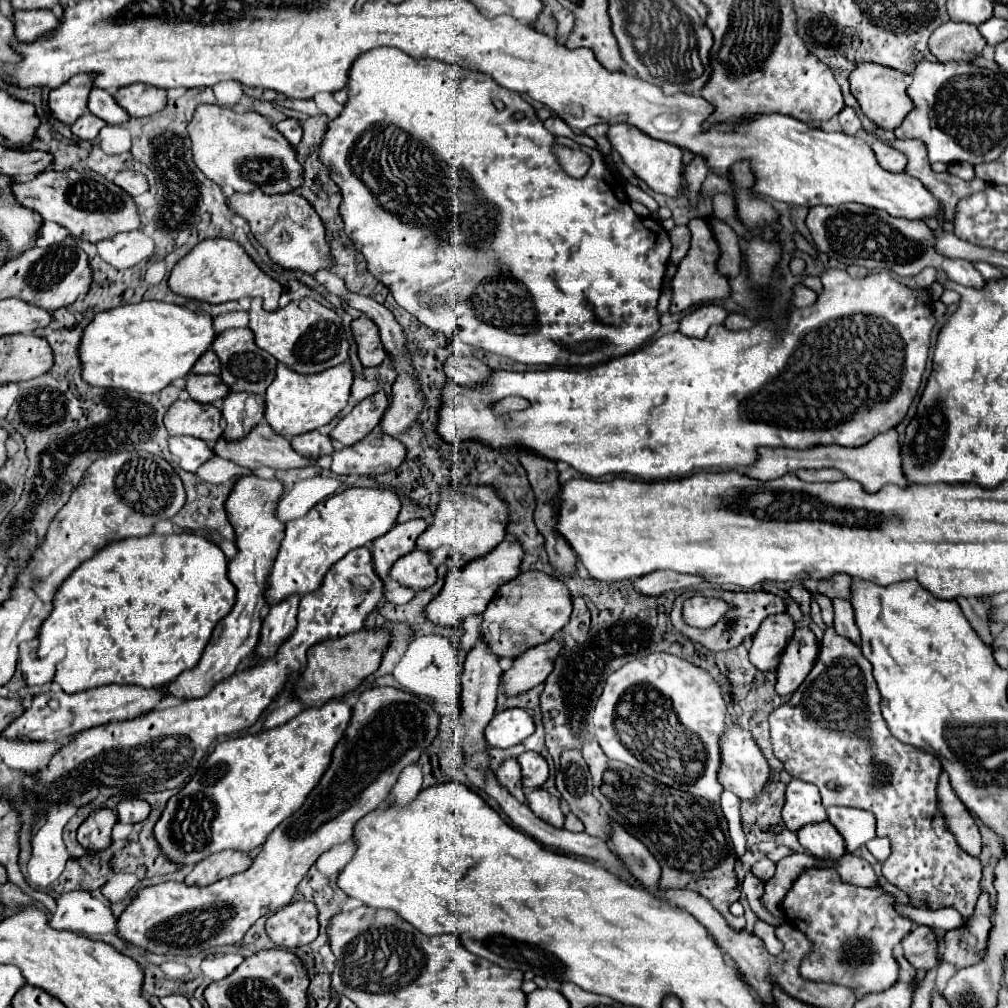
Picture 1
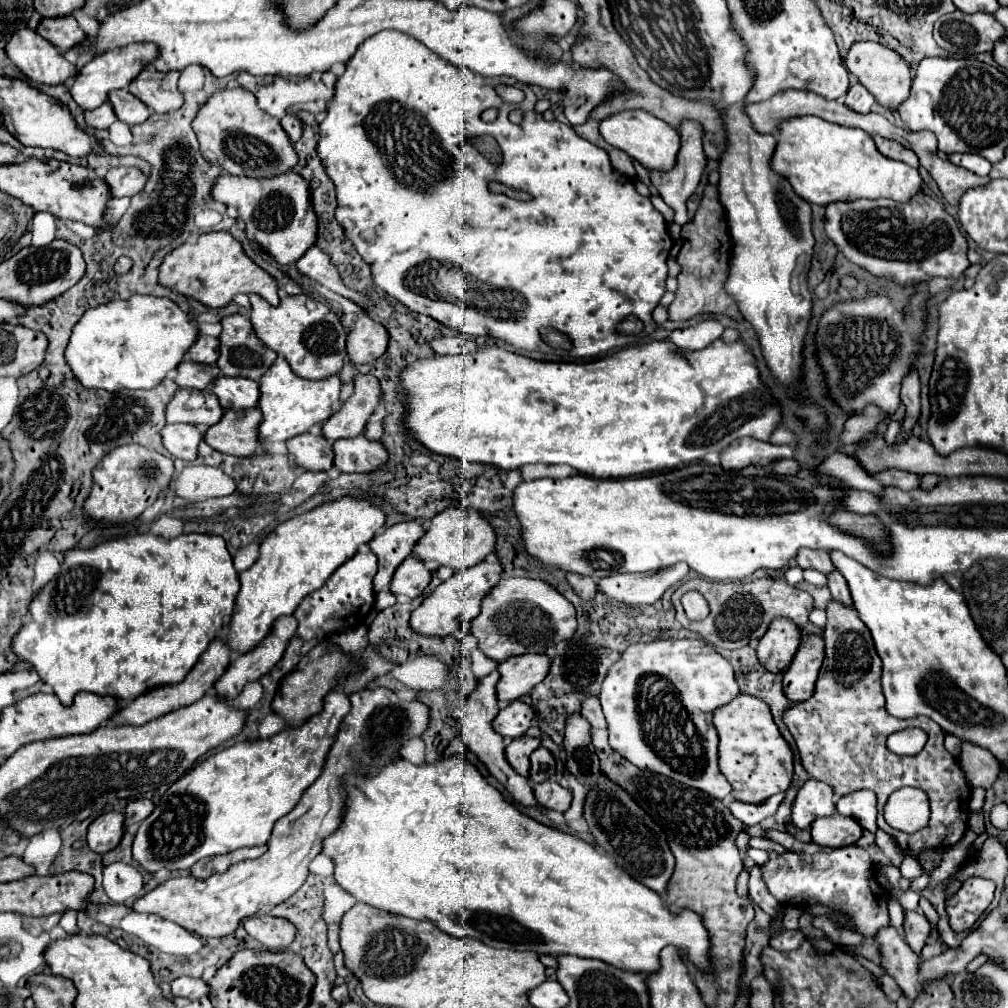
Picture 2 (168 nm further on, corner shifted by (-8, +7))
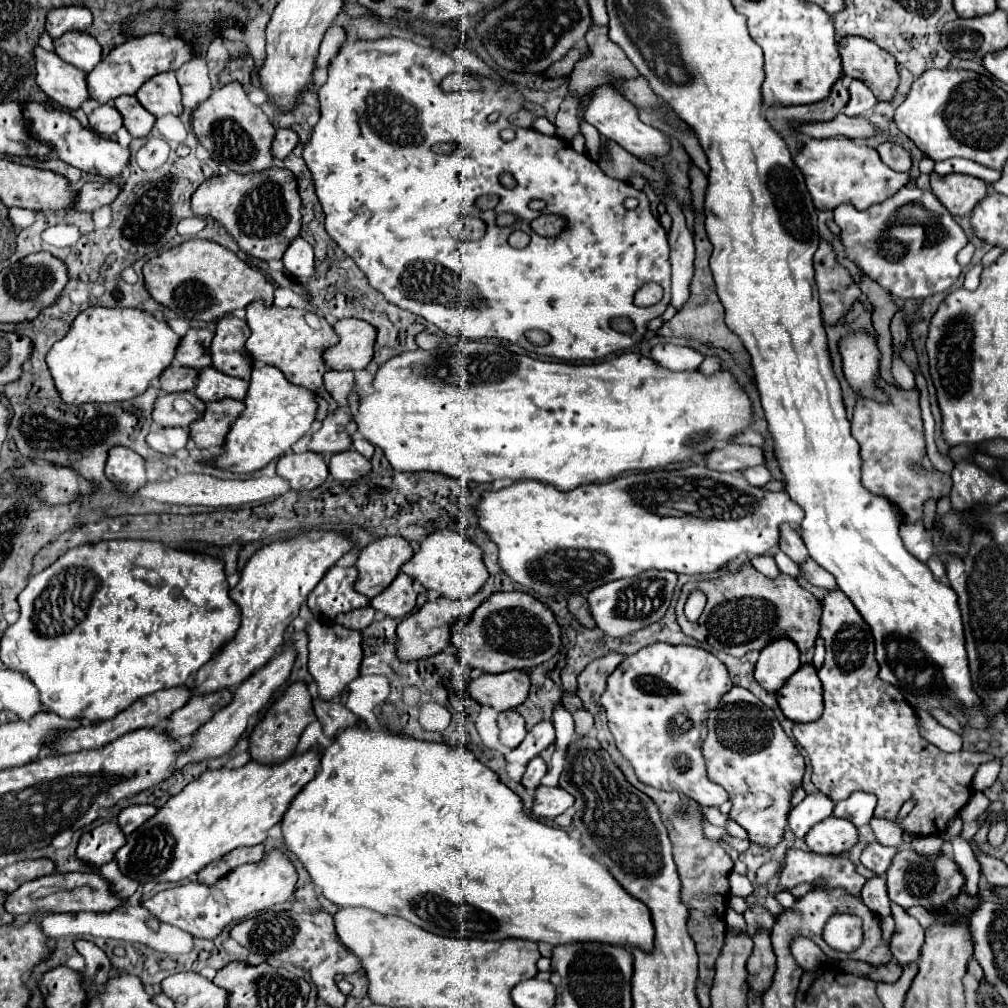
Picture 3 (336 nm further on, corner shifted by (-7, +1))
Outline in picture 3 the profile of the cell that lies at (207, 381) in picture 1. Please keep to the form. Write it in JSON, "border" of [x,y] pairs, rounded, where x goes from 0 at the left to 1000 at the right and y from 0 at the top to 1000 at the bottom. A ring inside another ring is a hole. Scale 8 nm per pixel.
{"border":[[[172,361],[160,371],[160,387],[162,389],[191,389],[195,381],[197,369],[193,365]]]}

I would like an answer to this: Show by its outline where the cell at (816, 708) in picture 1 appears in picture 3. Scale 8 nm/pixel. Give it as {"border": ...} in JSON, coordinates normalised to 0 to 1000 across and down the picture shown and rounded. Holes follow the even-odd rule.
{"border":[[[822,587],[816,595],[816,611],[814,611],[814,627],[818,633],[820,651],[813,665],[813,673],[816,677],[816,698],[818,704],[814,712],[803,718],[787,718],[789,734],[799,742],[807,762],[807,778],[820,788],[826,796],[838,794],[846,784],[858,784],[870,790],[870,804],[868,812],[890,815],[898,827],[906,829],[922,829],[922,827],[936,827],[939,817],[953,806],[953,802],[963,792],[963,774],[969,762],[983,754],[985,750],[979,746],[961,746],[951,744],[947,748],[939,748],[926,740],[924,736],[912,730],[912,710],[908,704],[898,696],[896,688],[870,673],[872,661],[868,655],[868,641],[866,631],[854,609],[848,605],[844,595],[834,587]],[[906,792],[910,796],[908,804],[892,813],[892,800]]]}

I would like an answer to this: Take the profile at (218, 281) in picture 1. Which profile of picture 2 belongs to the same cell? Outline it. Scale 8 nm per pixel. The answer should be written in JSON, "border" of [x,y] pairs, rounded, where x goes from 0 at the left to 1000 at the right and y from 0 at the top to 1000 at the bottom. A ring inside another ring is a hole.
{"border":[[[204,230],[194,240],[183,240],[167,250],[157,266],[157,280],[185,296],[192,296],[206,306],[220,306],[230,300],[236,290],[256,292],[268,302],[276,302],[274,278],[254,264],[240,248],[238,240],[226,230]]]}

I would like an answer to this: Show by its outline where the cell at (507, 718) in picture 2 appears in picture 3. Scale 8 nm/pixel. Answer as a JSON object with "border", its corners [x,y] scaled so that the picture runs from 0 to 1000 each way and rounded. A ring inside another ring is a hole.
{"border":[[[501,704],[495,708],[493,712],[493,720],[495,720],[495,736],[503,742],[511,742],[517,738],[517,734],[521,732],[523,724],[521,724],[521,714],[517,712],[517,708],[513,708],[513,704]]]}

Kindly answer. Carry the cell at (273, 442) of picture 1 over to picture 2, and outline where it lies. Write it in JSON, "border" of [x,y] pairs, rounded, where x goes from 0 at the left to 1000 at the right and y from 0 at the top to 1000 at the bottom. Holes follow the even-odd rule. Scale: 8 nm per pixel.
{"border":[[[248,405],[248,407],[222,407],[222,413],[218,419],[214,419],[212,423],[208,423],[202,429],[202,438],[206,442],[210,442],[216,448],[222,450],[230,450],[230,452],[248,452],[252,448],[264,448],[260,444],[260,440],[256,438],[256,421],[258,421],[260,413],[256,405]]]}

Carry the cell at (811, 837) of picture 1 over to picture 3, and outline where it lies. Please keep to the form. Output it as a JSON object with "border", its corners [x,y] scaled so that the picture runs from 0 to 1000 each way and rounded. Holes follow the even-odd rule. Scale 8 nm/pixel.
{"border":[[[824,810],[824,812],[809,817],[801,825],[799,835],[805,845],[830,849],[830,847],[842,845],[850,837],[850,821],[842,813]]]}

